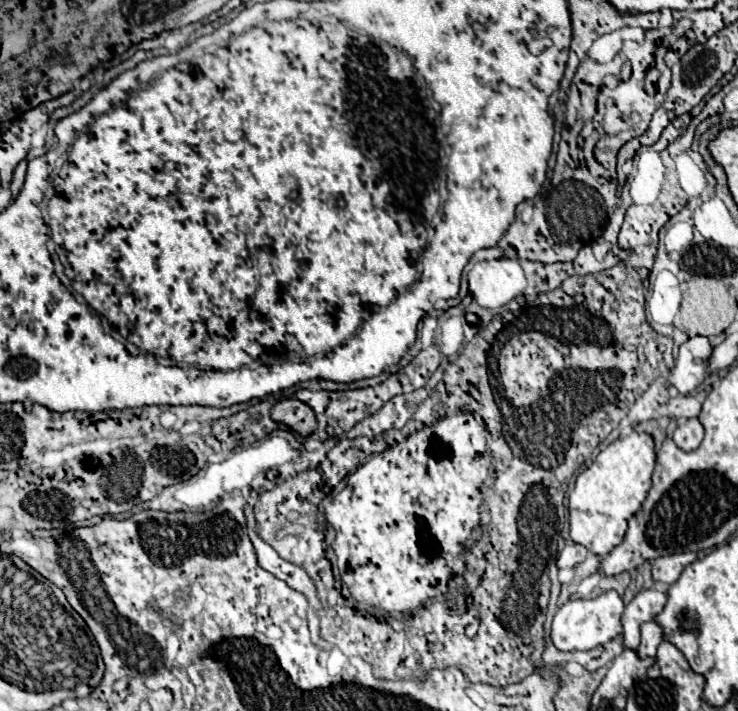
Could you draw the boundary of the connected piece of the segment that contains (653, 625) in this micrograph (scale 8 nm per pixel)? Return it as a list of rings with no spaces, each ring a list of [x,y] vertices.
[[[648,621],[642,627],[642,641],[638,647],[638,655],[640,657],[654,657],[656,655],[656,647],[662,643],[664,635],[662,635],[662,627],[656,621]]]

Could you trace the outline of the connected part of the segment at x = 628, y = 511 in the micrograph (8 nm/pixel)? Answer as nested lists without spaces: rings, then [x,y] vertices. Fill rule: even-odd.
[[[632,431],[602,449],[592,465],[578,475],[576,487],[568,497],[572,541],[596,555],[608,555],[622,541],[628,519],[640,509],[652,487],[654,461],[654,441],[648,433]]]

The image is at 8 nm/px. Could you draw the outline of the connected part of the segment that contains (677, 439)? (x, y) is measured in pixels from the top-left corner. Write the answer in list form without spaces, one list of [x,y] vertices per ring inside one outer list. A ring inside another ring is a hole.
[[[684,419],[678,423],[672,439],[682,451],[694,451],[704,437],[704,427],[698,419]]]

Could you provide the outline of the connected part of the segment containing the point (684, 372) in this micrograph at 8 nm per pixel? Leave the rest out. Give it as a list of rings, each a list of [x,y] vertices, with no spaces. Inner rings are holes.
[[[696,335],[680,345],[676,367],[670,373],[670,385],[680,393],[694,391],[708,375],[708,363],[712,355],[712,345],[708,337]]]

